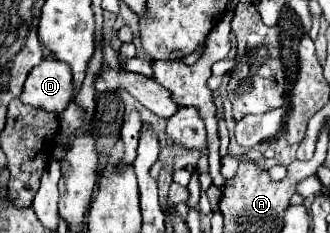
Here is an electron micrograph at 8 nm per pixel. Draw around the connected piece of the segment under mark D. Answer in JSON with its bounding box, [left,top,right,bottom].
[19,59,73,115]

